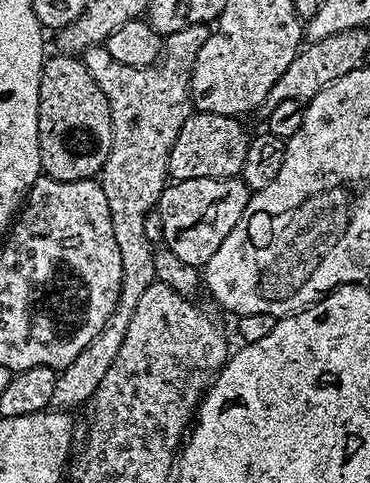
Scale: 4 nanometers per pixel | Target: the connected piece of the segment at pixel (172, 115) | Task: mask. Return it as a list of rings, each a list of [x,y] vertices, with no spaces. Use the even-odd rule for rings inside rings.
[[[206,23],[178,29],[174,41],[172,41],[176,43],[170,44],[169,47],[167,44],[163,48],[162,58],[153,63],[151,67],[122,65],[122,61],[114,61],[114,57],[110,57],[107,46],[104,45],[91,47],[82,52],[86,69],[90,69],[90,77],[94,77],[98,89],[102,89],[102,93],[110,105],[110,121],[112,122],[110,153],[102,165],[98,182],[102,193],[106,193],[106,205],[110,205],[110,221],[114,225],[114,241],[118,241],[118,254],[122,256],[122,285],[118,293],[118,301],[114,305],[114,313],[110,313],[106,325],[102,325],[102,333],[98,333],[98,337],[94,337],[94,341],[90,341],[90,345],[86,345],[86,349],[81,351],[70,365],[59,370],[51,398],[52,407],[55,410],[72,411],[74,407],[80,406],[81,408],[91,399],[97,391],[98,385],[102,385],[102,377],[106,377],[110,365],[114,365],[114,357],[118,357],[118,349],[122,349],[122,340],[126,337],[126,329],[130,327],[130,317],[134,317],[134,309],[138,309],[138,301],[142,297],[142,293],[146,293],[146,289],[150,289],[150,285],[156,282],[154,273],[156,251],[154,244],[146,239],[146,215],[157,210],[160,194],[164,192],[170,179],[168,173],[170,149],[174,145],[182,125],[194,114],[190,86],[192,62],[196,56],[195,51],[202,49],[202,45],[206,45],[209,30],[209,24]]]

